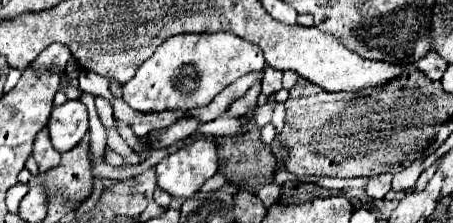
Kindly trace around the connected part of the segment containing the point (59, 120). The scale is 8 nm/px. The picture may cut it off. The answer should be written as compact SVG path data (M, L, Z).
M79 99L65 101L63 105L53 107L47 127L51 133L53 147L59 153L65 153L73 149L83 139L83 135L89 131L87 107Z

